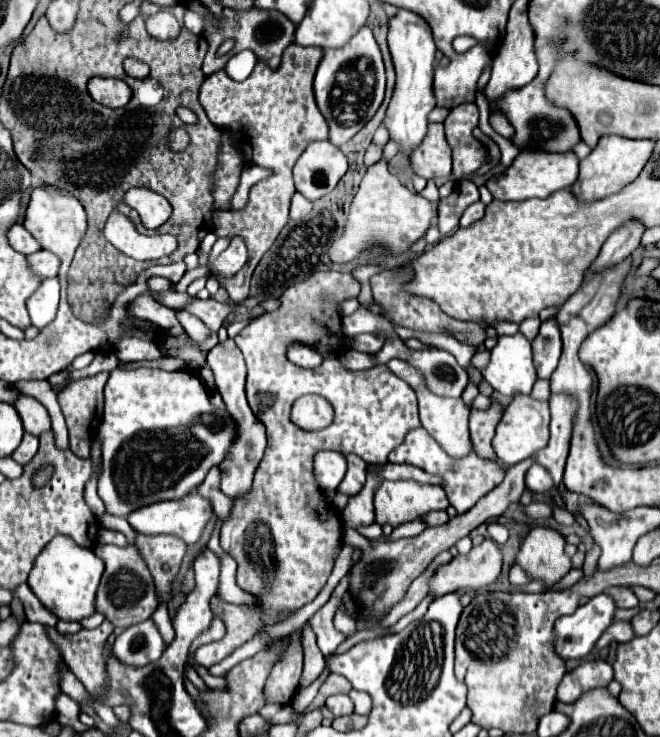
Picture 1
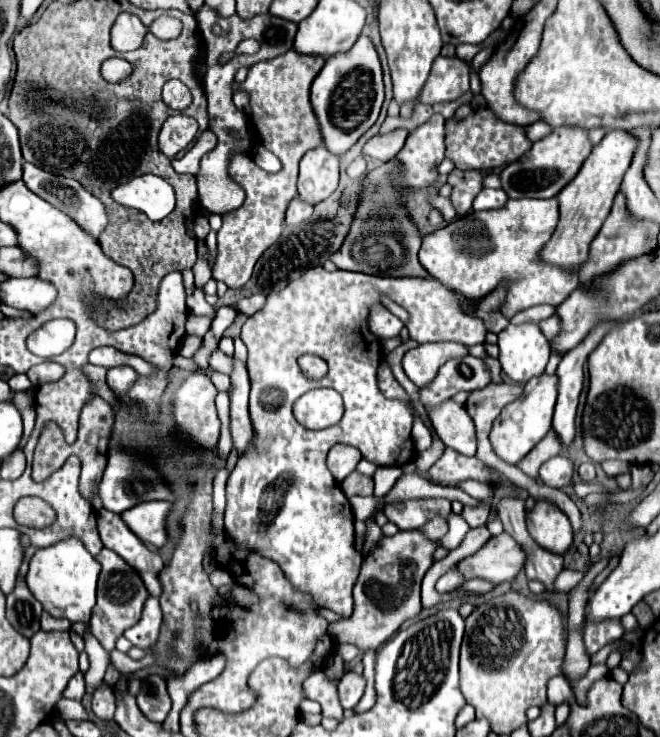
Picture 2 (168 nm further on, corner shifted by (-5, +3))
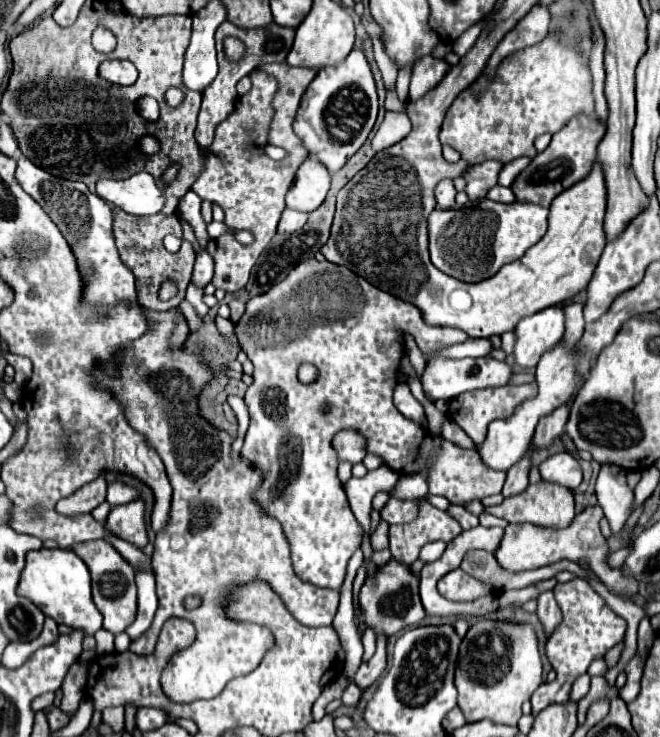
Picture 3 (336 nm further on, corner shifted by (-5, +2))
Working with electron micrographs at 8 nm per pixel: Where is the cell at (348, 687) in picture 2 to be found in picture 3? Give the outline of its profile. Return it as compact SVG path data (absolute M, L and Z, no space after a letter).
M376 637L376 653L368 663L362 663L354 675L358 687L370 687L386 669L386 641L388 637Z

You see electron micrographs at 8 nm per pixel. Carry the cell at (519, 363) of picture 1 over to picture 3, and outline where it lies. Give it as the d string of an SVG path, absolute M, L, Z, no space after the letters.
M552 305L550 309L542 309L530 317L522 317L516 325L516 347L514 357L518 367L530 369L534 367L542 353L552 349L564 335L564 313L562 305Z

